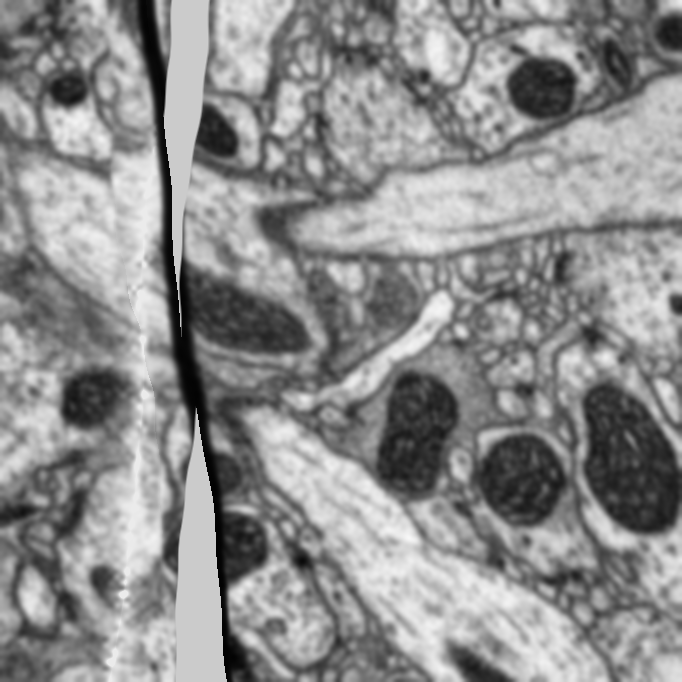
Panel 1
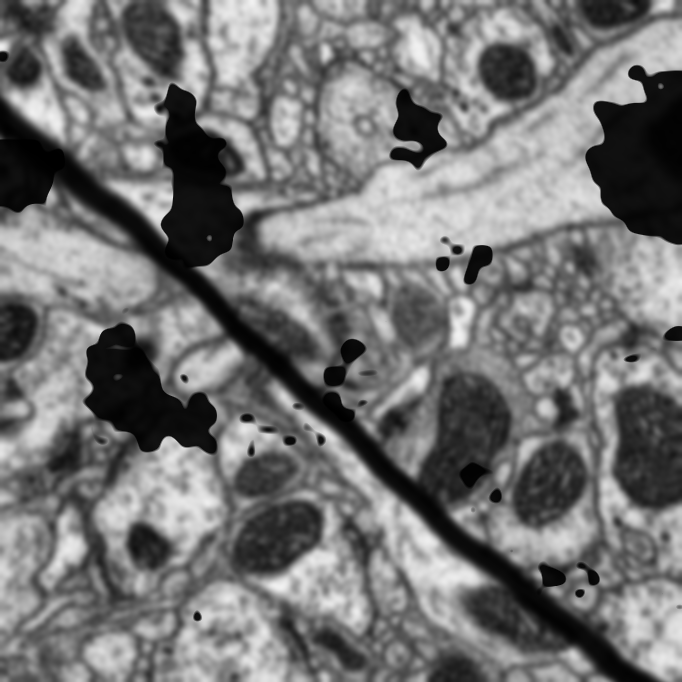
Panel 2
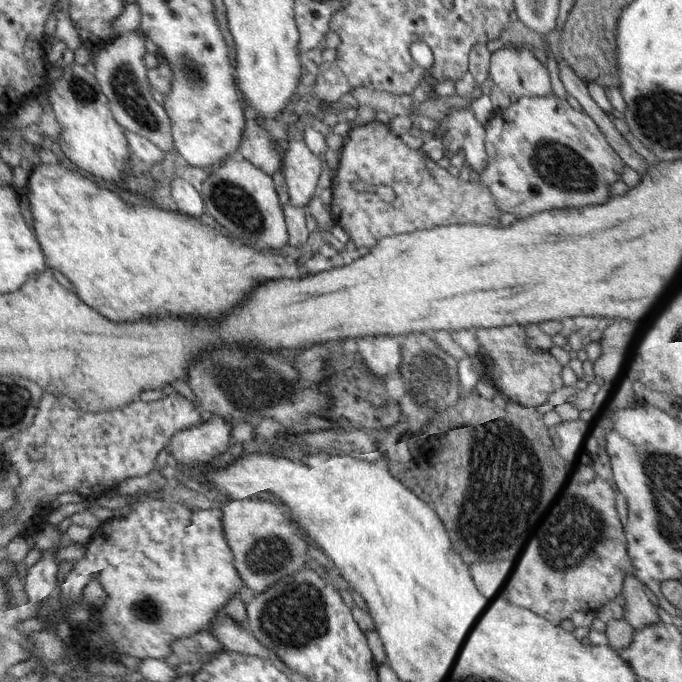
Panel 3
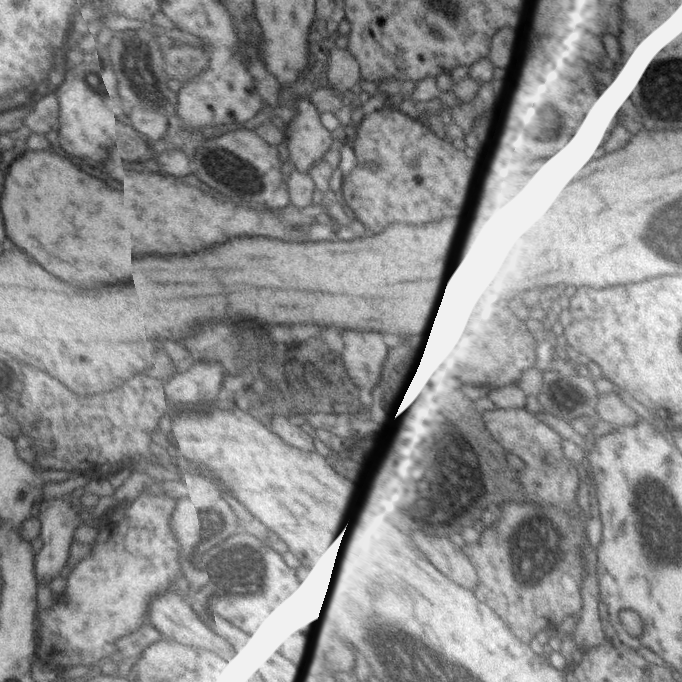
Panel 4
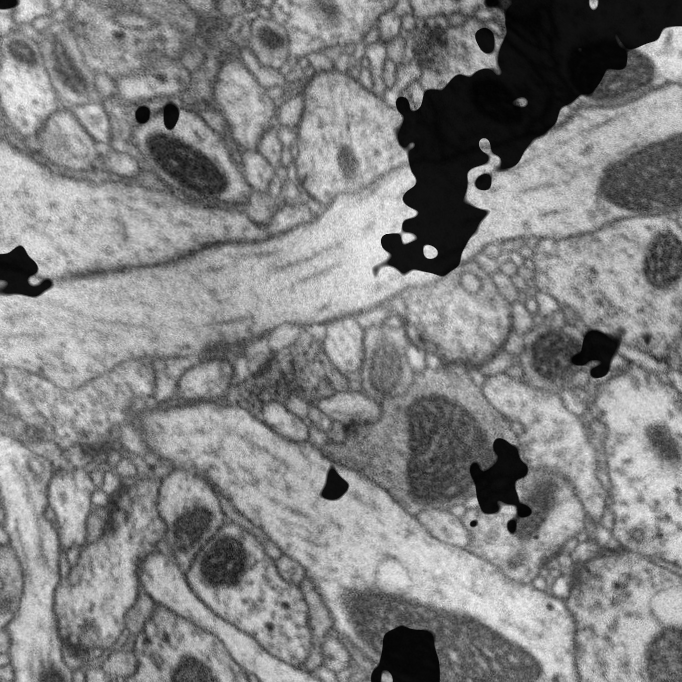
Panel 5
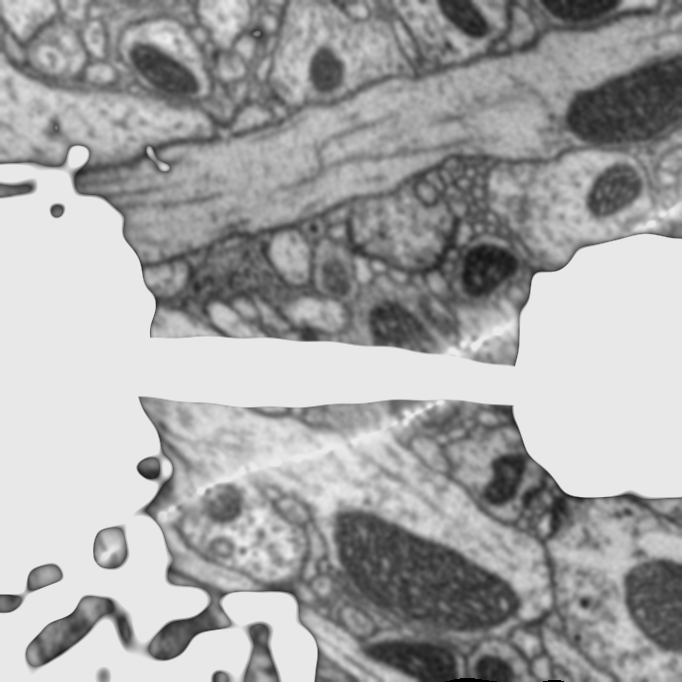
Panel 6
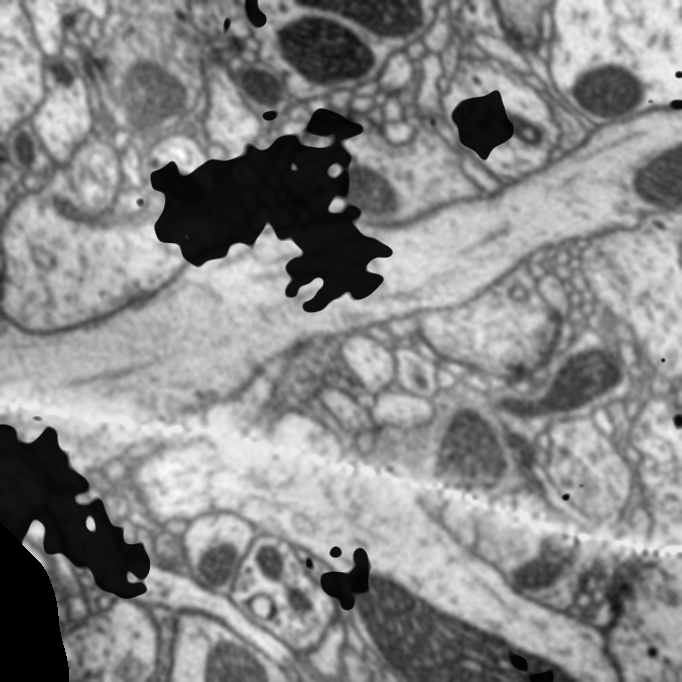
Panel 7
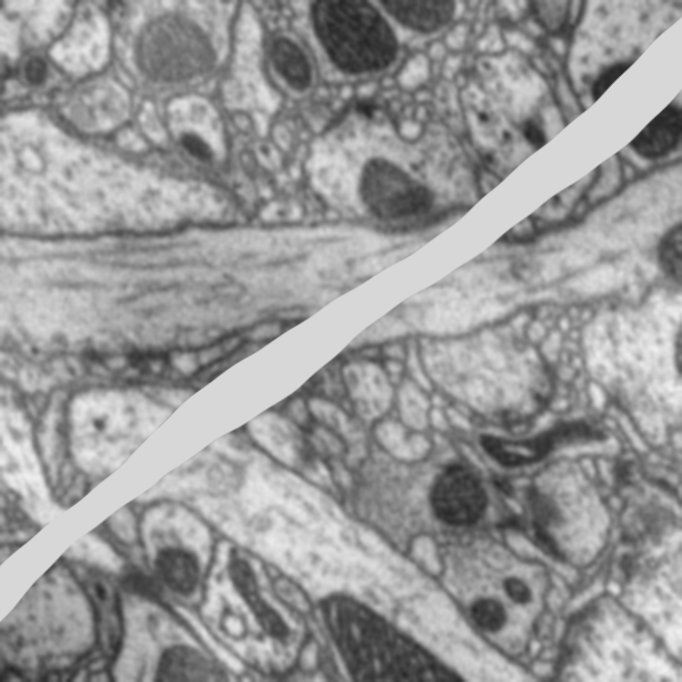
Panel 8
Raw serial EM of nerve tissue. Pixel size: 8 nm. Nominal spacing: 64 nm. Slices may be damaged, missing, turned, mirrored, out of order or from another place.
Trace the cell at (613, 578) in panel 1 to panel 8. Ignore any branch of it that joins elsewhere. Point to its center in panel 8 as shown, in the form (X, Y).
(660, 589)

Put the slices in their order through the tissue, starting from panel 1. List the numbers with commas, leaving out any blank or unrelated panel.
1, 2, 3, 4, 5, 6, 7, 8

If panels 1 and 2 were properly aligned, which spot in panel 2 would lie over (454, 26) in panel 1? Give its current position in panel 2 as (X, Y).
(428, 16)

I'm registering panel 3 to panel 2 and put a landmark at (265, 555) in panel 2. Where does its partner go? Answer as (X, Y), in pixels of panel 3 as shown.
(289, 639)

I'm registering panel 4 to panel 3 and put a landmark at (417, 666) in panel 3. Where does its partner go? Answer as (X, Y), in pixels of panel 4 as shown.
(375, 626)

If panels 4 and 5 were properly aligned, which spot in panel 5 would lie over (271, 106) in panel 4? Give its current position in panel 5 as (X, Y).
(203, 80)

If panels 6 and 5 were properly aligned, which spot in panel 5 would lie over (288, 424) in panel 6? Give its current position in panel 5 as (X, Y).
(307, 458)

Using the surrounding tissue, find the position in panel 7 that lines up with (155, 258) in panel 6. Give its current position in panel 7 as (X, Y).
(219, 386)

